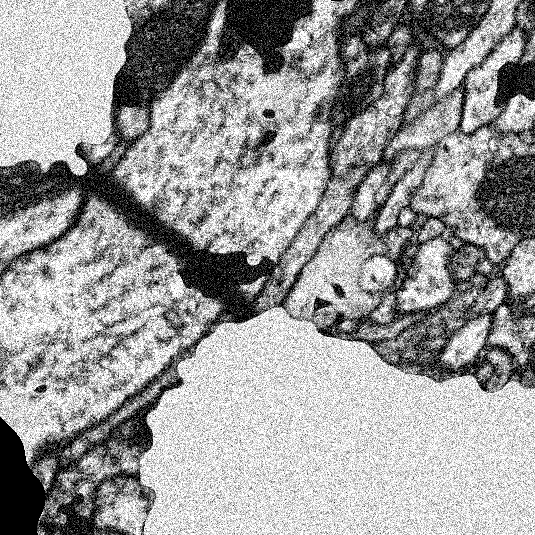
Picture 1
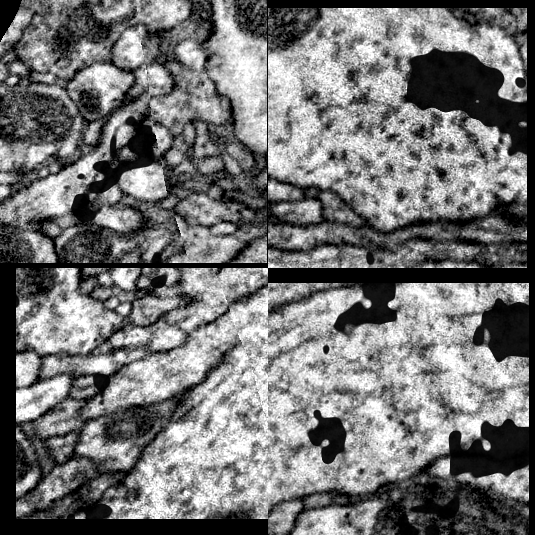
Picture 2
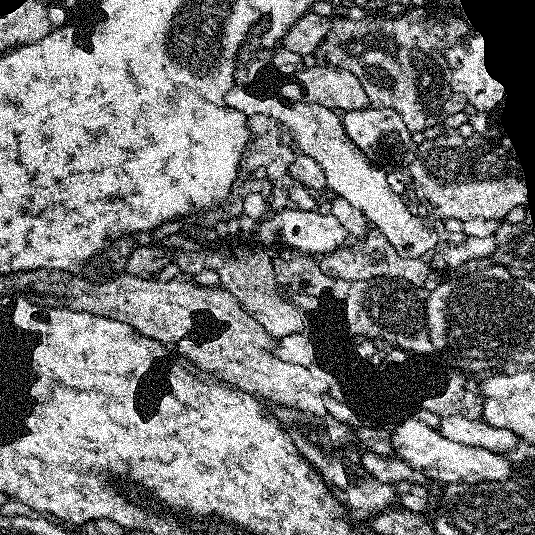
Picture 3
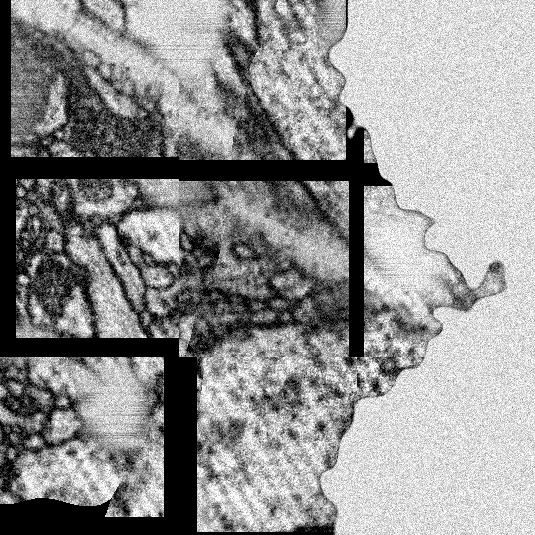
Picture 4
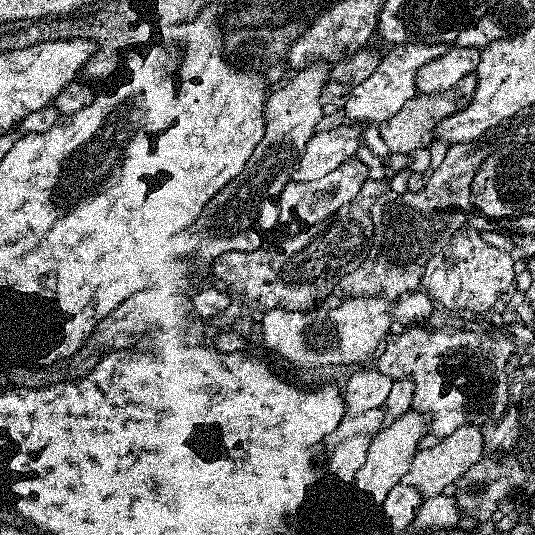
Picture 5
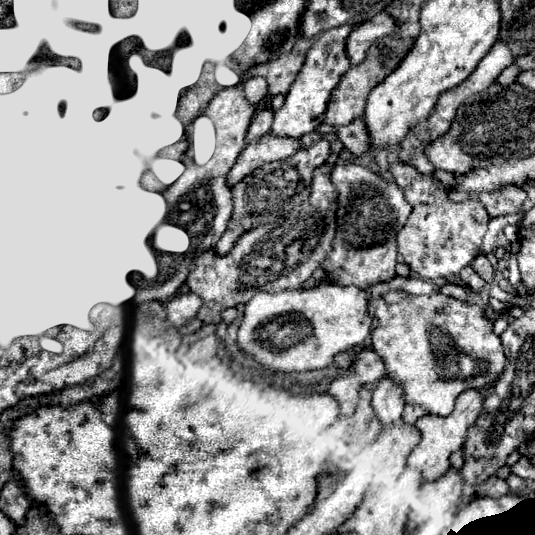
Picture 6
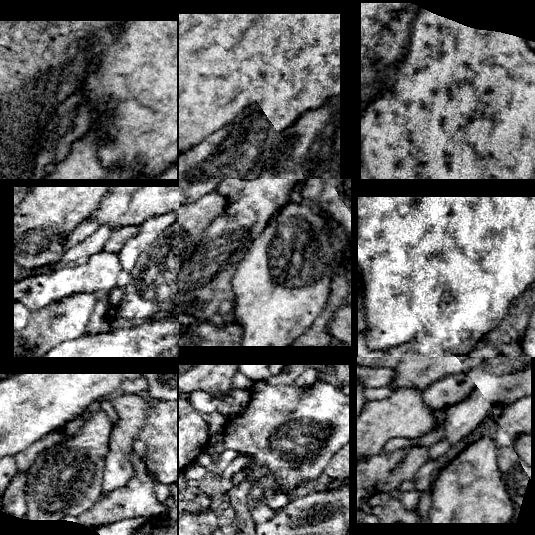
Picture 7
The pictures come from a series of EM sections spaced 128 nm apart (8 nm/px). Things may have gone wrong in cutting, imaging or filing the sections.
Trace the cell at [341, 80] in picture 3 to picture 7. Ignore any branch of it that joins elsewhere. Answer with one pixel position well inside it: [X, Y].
[403, 415]

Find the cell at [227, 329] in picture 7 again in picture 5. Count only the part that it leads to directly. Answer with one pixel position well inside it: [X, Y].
[410, 228]

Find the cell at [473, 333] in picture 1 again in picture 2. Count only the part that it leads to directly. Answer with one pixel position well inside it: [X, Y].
[141, 177]

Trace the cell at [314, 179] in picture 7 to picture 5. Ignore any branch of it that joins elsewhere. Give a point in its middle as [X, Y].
[227, 342]

